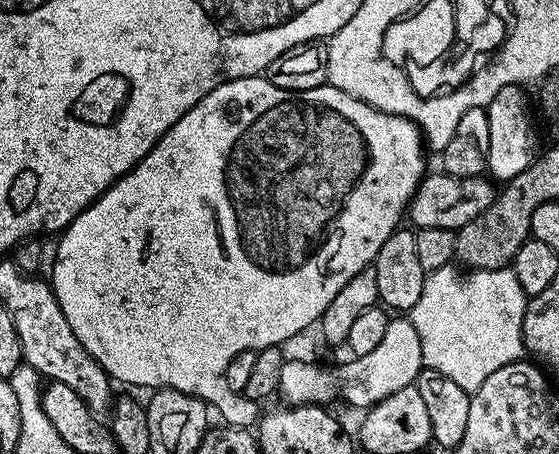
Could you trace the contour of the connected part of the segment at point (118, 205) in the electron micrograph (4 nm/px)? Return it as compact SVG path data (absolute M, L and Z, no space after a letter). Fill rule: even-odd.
M266 76L238 78L232 82L221 84L217 88L213 88L213 92L209 92L209 96L205 96L197 105L189 108L189 112L185 112L185 116L181 116L181 120L177 120L177 124L173 124L173 128L169 128L169 132L165 132L165 136L161 136L159 143L128 174L117 179L94 204L84 208L67 225L66 230L62 231L61 237L58 239L57 260L53 264L53 272L49 276L51 288L57 296L57 304L61 304L61 312L65 312L65 320L69 320L69 328L73 328L73 336L77 336L77 340L81 340L85 352L89 352L89 356L93 356L93 360L97 360L97 364L101 364L101 368L107 373L108 378L116 383L124 382L127 386L148 386L148 391L151 392L156 390L176 390L177 392L192 394L202 402L206 402L208 407L211 407L214 411L216 409L222 418L220 421L224 425L252 429L258 425L261 417L261 406L260 403L245 397L242 391L237 391L226 383L223 370L229 368L229 360L233 360L233 356L237 356L241 352L249 352L250 350L258 352L265 349L266 346L282 347L283 342L289 341L294 334L301 333L306 326L314 327L322 318L325 308L329 308L333 296L337 296L337 292L341 292L341 288L345 288L345 284L349 284L349 280L353 280L353 276L357 276L357 272L368 269L374 263L377 252L381 252L381 244L385 244L385 240L389 240L389 236L394 230L400 229L402 222L399 221L402 218L404 221L411 205L411 198L415 194L415 189L419 187L420 182L425 177L423 150L425 151L425 139L419 127L409 121L408 118L374 110L369 104L349 96L349 92L341 92L330 84L309 88L308 90L286 90L285 88L277 88L277 84L270 82Z

